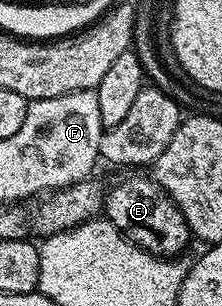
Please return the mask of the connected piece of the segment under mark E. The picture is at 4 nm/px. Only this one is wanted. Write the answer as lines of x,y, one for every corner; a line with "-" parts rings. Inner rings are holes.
127,173
116,187
107,187
103,200
103,211
109,222
133,245
148,251
159,259
174,259
182,256
187,242
193,236
181,209
161,189
161,185
150,174

